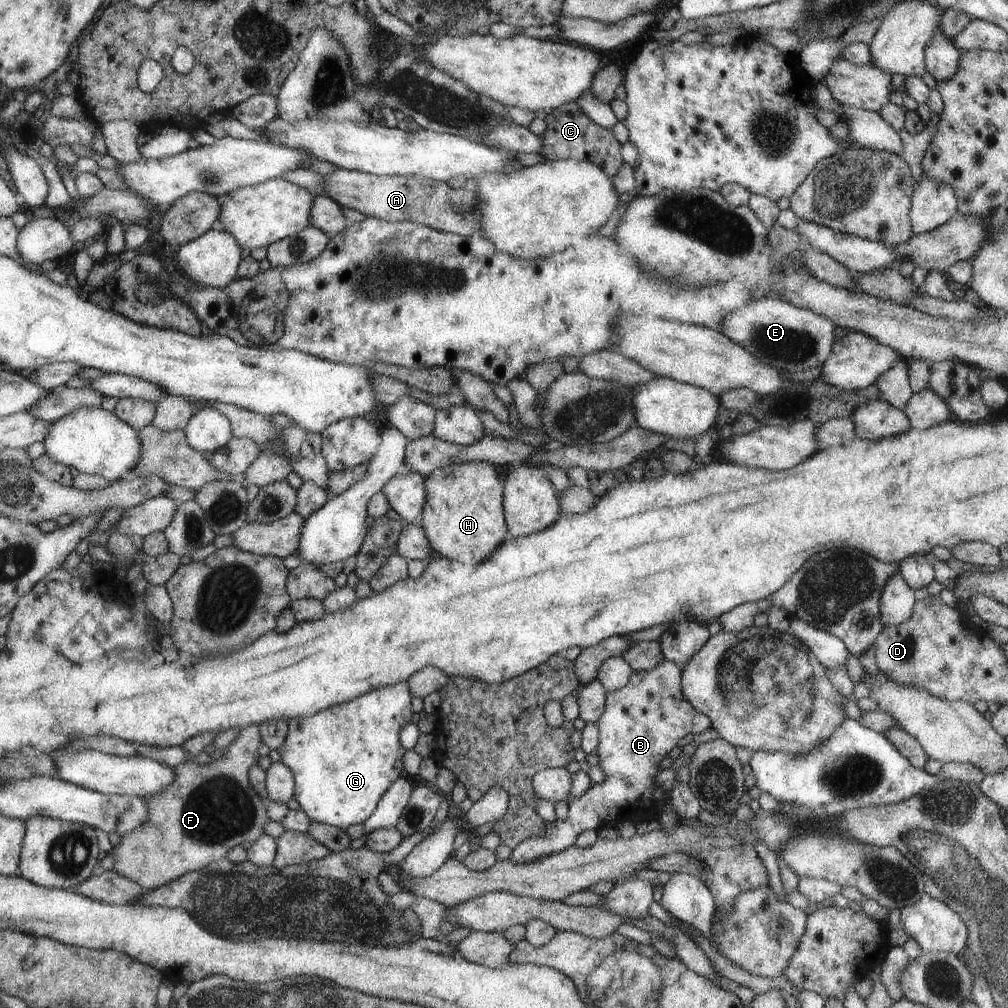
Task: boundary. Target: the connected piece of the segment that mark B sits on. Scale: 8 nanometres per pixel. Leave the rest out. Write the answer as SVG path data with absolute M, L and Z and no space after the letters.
M664 659L652 670L634 671L624 688L608 692L605 712L597 722L600 740L598 750L596 750L599 758L598 766L602 768L605 780L601 784L593 783L593 786L580 798L568 801L568 817L566 819L557 819L556 822L546 823L546 832L542 832L542 836L532 836L518 844L512 851L512 855L509 856L514 864L532 863L540 856L550 856L553 853L564 851L565 848L574 846L578 836L584 830L598 831L600 826L606 822L606 804L608 804L608 822L612 822L622 814L622 810L630 812L634 800L638 800L638 798L650 800L650 796L654 800L654 794L658 792L659 787L657 778L660 775L660 772L656 770L656 764L688 733L699 734L711 728L713 723L709 716L698 712L695 705L690 704L690 701L684 698L680 678L682 678L682 666L674 664L674 661Z

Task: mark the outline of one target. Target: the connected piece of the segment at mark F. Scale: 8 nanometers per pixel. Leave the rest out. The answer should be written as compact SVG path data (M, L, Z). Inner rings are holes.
M254 724L253 727L248 727L240 731L240 734L235 738L235 740L223 749L225 755L223 755L220 759L214 760L210 762L210 764L201 764L188 760L188 762L184 762L184 764L181 764L178 768L176 768L178 770L178 778L174 780L174 783L170 784L166 790L162 790L162 792L154 794L154 796L145 797L146 804L149 807L149 818L146 819L145 824L142 827L134 828L133 831L128 832L128 834L122 838L120 845L115 846L112 850L112 854L115 858L114 868L120 874L124 874L126 878L130 878L130 880L134 880L134 882L141 884L144 890L150 891L154 890L154 888L161 887L164 884L168 884L169 882L172 882L172 880L176 880L188 872L208 867L210 863L216 862L228 855L230 850L232 850L235 846L244 844L244 842L256 842L261 835L264 835L264 826L266 826L266 822L270 820L268 812L266 811L267 801L265 801L257 792L257 789L253 787L252 780L250 780L249 776L250 769L256 765L259 758L258 748L261 743L262 737L260 725Z

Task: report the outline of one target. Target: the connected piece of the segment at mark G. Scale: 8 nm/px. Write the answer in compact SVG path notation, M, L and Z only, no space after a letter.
M404 680L314 716L287 720L288 736L278 752L293 772L294 798L311 821L346 829L372 816L384 792L404 770L399 738L402 727L411 723L412 695Z

